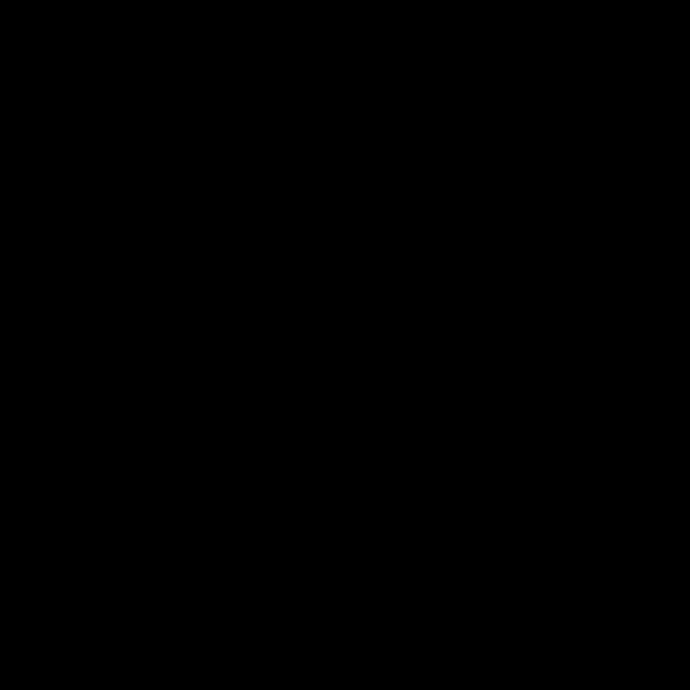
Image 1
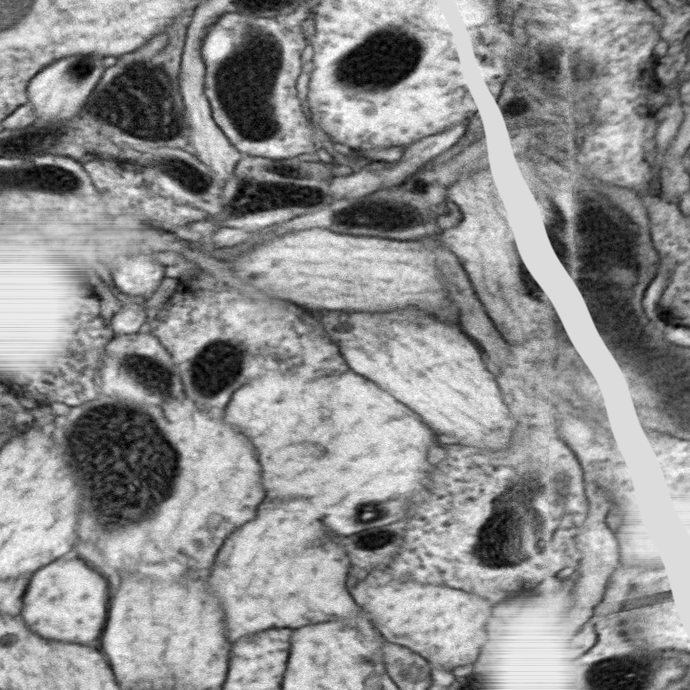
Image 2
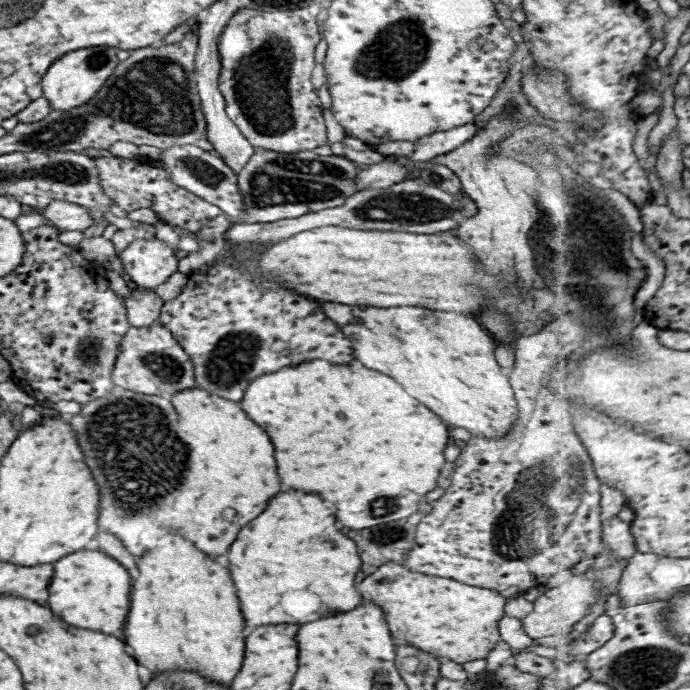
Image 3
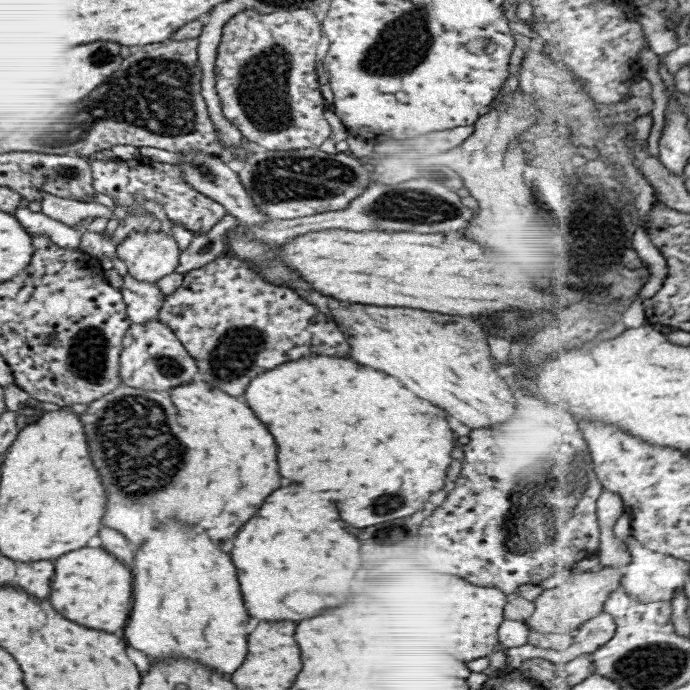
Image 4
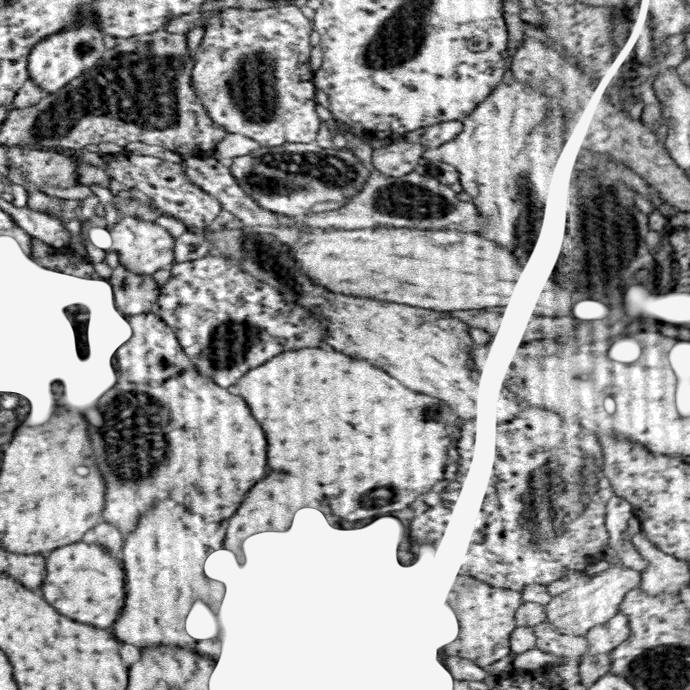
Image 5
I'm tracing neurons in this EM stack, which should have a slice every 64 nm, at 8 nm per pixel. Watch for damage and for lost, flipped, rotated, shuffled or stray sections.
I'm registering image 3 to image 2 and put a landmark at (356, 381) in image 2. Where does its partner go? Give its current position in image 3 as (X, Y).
(369, 376)

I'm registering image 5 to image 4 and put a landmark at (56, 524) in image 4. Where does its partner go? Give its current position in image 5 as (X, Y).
(49, 522)

